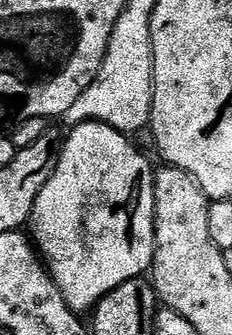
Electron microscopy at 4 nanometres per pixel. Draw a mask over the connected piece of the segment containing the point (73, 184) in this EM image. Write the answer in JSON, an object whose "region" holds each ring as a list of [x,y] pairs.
{"region":[[[91,121],[77,123],[71,130],[50,181],[34,201],[30,238],[68,308],[88,313],[118,285],[151,272],[156,252],[156,177],[147,154],[125,132]]]}

